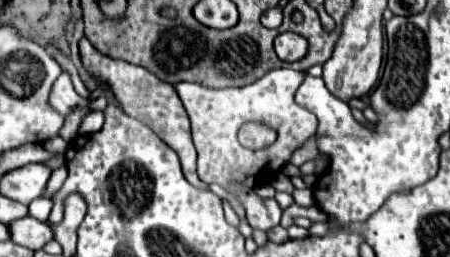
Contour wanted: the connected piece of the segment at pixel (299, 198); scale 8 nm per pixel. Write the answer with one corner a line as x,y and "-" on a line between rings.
305,188
305,190
295,190
293,192
293,198
299,206
313,206
315,204
315,198
313,198
313,190
311,188

